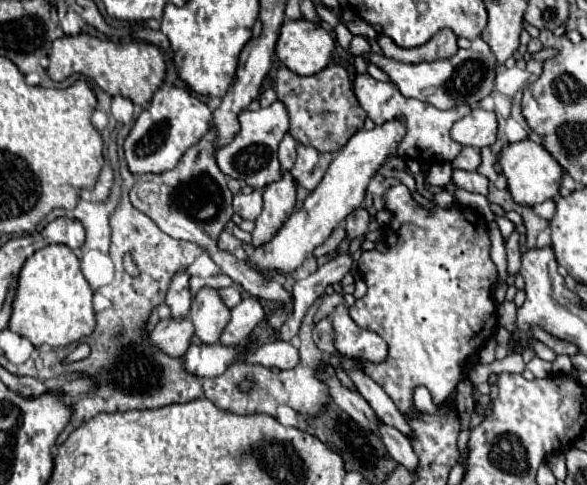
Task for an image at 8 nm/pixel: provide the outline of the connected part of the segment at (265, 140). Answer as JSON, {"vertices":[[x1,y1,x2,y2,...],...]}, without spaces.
{"vertices":[[275,101,269,107,261,107,259,111,241,111,239,113,241,129,231,139,231,143,223,145,215,151,215,161,219,169,237,181,245,181,251,187,265,187,273,181,281,179,281,165,277,159,277,147,283,139,283,135,289,131,289,115,287,107,281,101]]}

